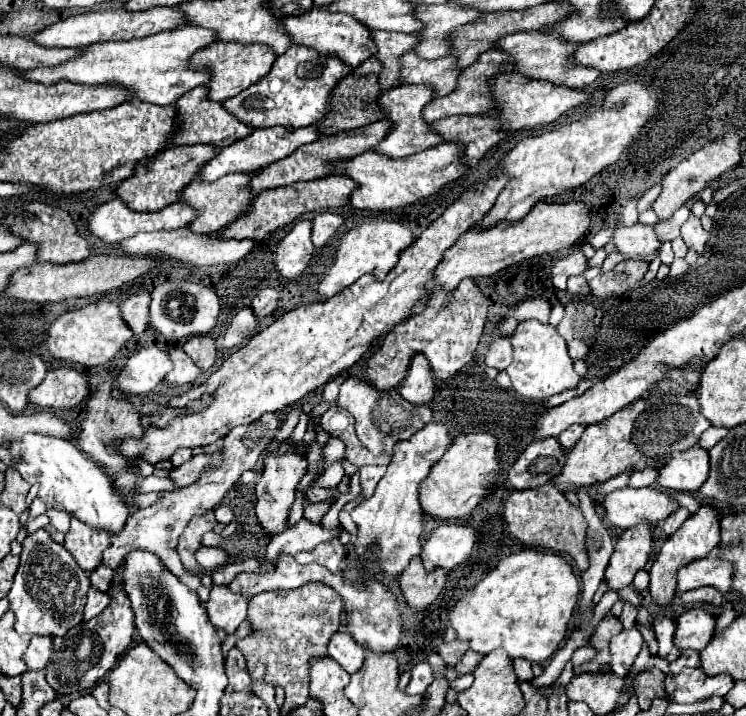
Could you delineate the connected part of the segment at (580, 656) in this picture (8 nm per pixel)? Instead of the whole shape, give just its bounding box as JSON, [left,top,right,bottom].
[572,644,596,666]

